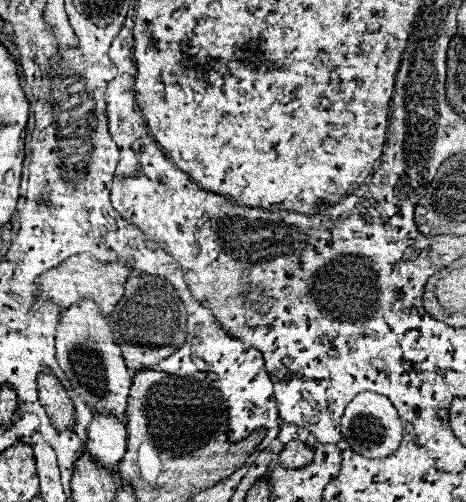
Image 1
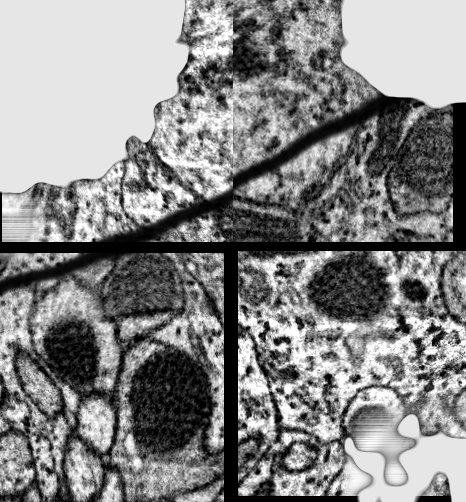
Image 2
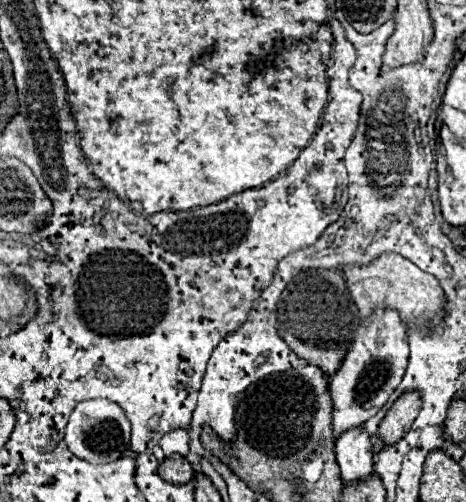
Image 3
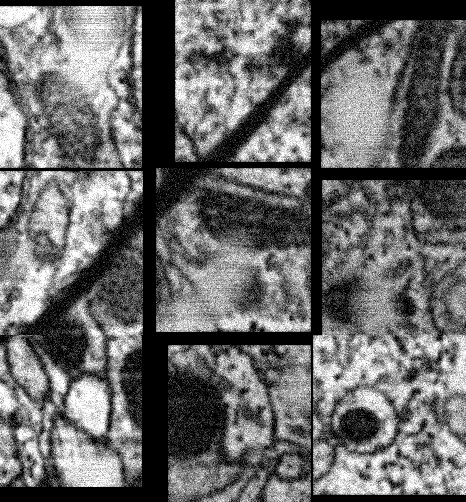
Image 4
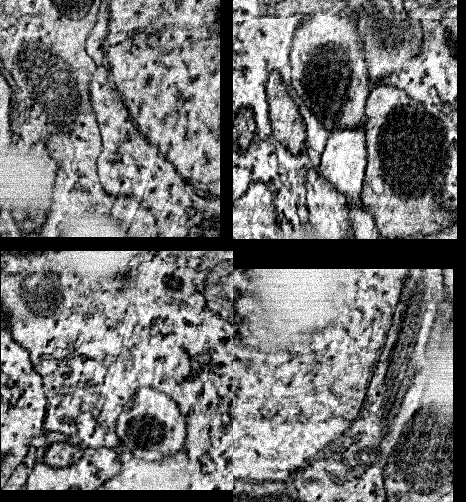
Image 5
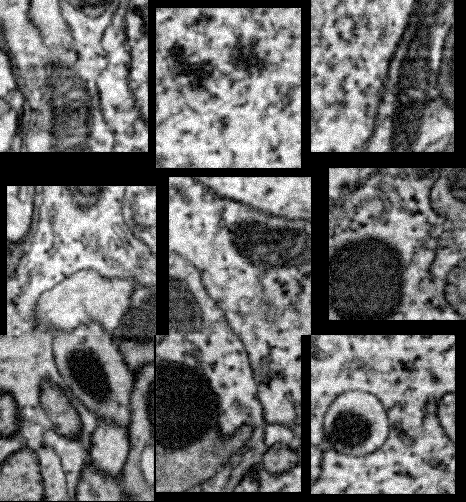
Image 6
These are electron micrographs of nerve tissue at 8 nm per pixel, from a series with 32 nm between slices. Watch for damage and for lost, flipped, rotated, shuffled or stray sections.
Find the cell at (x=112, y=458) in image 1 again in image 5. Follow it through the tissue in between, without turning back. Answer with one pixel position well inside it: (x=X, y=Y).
(x=342, y=161)

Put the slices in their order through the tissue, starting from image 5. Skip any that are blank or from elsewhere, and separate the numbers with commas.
5, 4, 2, 1, 6, 3

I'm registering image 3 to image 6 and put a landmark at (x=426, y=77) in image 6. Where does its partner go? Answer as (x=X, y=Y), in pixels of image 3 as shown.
(x=27, y=92)

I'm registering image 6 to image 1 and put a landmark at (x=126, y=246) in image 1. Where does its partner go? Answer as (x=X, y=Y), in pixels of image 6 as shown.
(x=136, y=259)

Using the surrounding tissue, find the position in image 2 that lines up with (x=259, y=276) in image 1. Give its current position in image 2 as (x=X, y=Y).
(x=256, y=264)

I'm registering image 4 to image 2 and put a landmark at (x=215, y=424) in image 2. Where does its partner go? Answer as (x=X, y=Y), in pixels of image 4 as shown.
(x=233, y=427)

